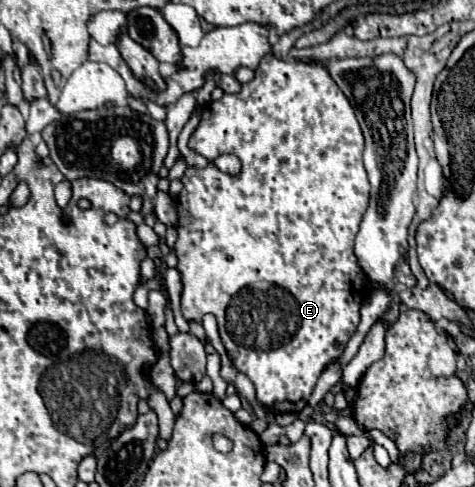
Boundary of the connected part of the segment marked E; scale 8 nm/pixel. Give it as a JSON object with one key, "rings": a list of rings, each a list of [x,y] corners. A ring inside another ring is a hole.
{"rings":[[[265,55],[261,59],[259,67],[255,69],[253,77],[255,87],[249,81],[247,85],[243,85],[241,93],[223,95],[219,101],[213,101],[203,109],[201,123],[189,139],[189,147],[207,159],[215,159],[221,153],[233,153],[241,159],[243,171],[237,177],[225,175],[213,165],[209,165],[205,169],[189,167],[185,171],[185,175],[181,177],[183,191],[177,197],[177,211],[179,211],[177,235],[179,237],[177,237],[175,249],[177,249],[177,259],[179,259],[177,269],[181,273],[181,285],[183,285],[183,293],[181,293],[183,317],[187,321],[189,319],[201,321],[201,315],[213,313],[219,323],[221,341],[223,341],[229,357],[233,359],[235,367],[253,381],[255,391],[257,391],[257,401],[277,413],[299,413],[301,407],[307,405],[323,367],[343,353],[341,343],[347,343],[351,339],[351,335],[357,331],[359,307],[371,291],[371,287],[363,279],[363,273],[361,273],[355,253],[353,253],[353,241],[359,231],[359,221],[361,221],[361,215],[367,209],[367,201],[369,201],[369,181],[367,181],[367,173],[363,167],[363,159],[361,159],[363,135],[361,135],[359,121],[357,121],[355,111],[349,105],[347,97],[339,89],[331,91],[333,81],[331,81],[327,69],[321,65],[291,63],[291,61],[279,63],[279,61],[283,61],[283,59]]]}

